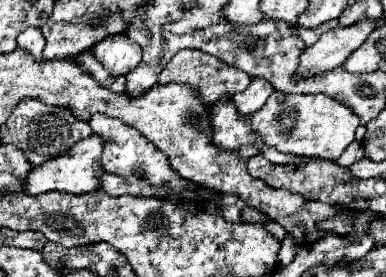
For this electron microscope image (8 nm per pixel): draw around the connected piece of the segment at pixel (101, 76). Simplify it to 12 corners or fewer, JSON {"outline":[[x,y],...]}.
{"outline":[[90,51],[74,61],[84,65],[102,87],[124,93],[126,77],[110,73]]}

